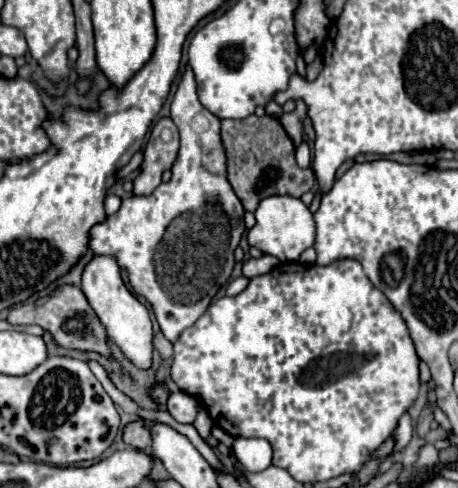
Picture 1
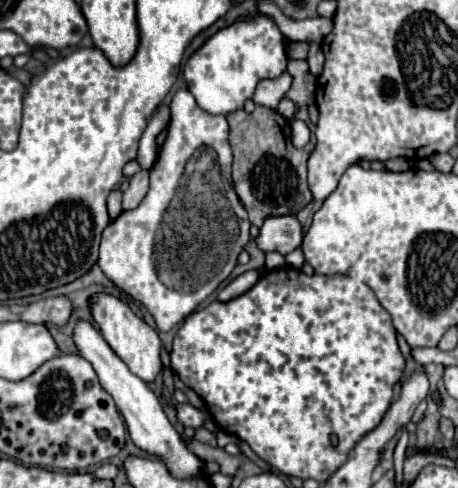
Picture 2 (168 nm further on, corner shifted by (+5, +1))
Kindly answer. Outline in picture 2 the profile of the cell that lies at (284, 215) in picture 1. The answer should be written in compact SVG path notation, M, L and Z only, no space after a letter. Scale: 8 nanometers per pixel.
M267 216L255 238L257 248L263 252L279 252L287 256L303 242L303 226L297 216Z

